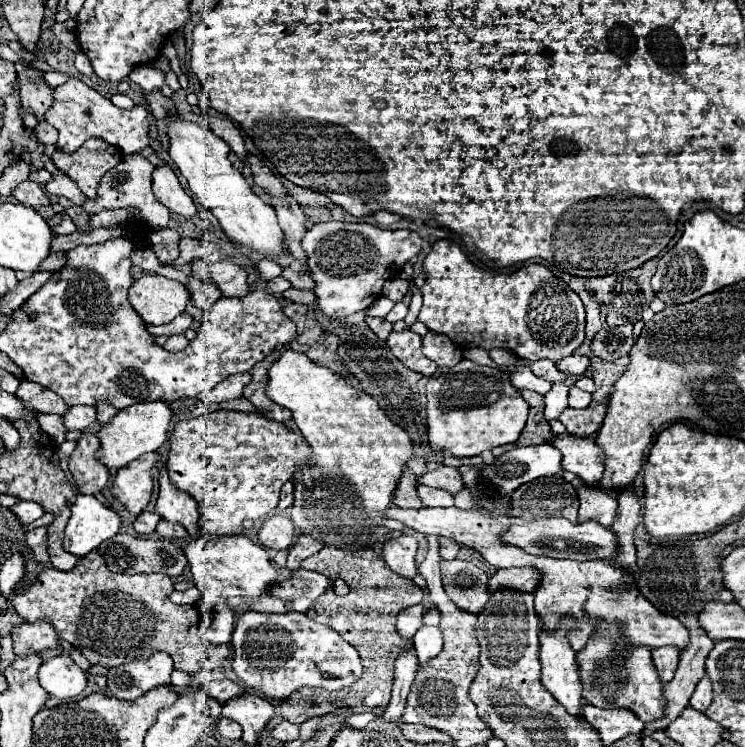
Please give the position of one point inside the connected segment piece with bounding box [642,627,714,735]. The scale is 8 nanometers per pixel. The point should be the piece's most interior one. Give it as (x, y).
(677, 693)

